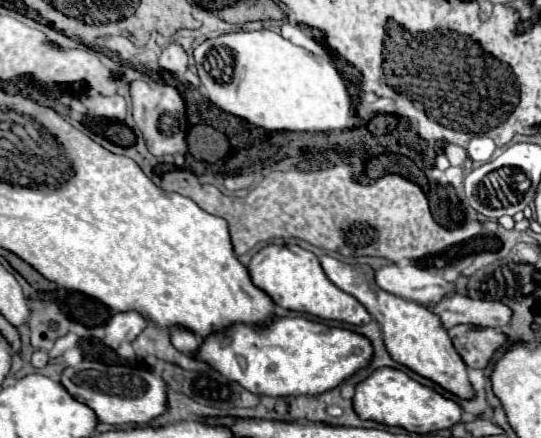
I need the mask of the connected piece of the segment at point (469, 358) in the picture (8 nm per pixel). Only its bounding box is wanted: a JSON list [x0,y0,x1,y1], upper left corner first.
[448,325,506,369]

